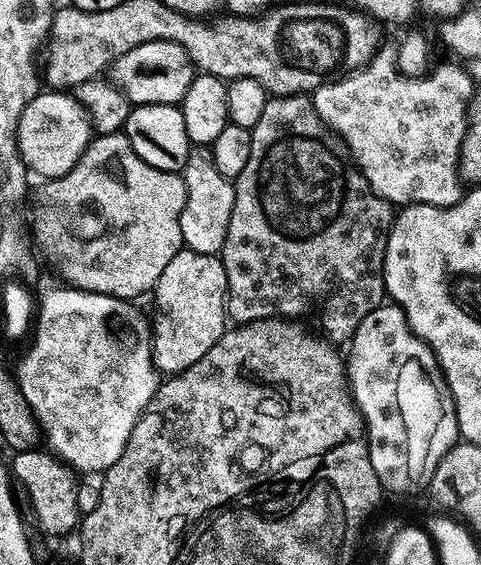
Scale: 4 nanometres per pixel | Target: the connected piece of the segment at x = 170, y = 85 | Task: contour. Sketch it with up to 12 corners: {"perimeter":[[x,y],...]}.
{"perimeter":[[172,40],[115,60],[112,81],[134,105],[178,105],[197,70]]}

